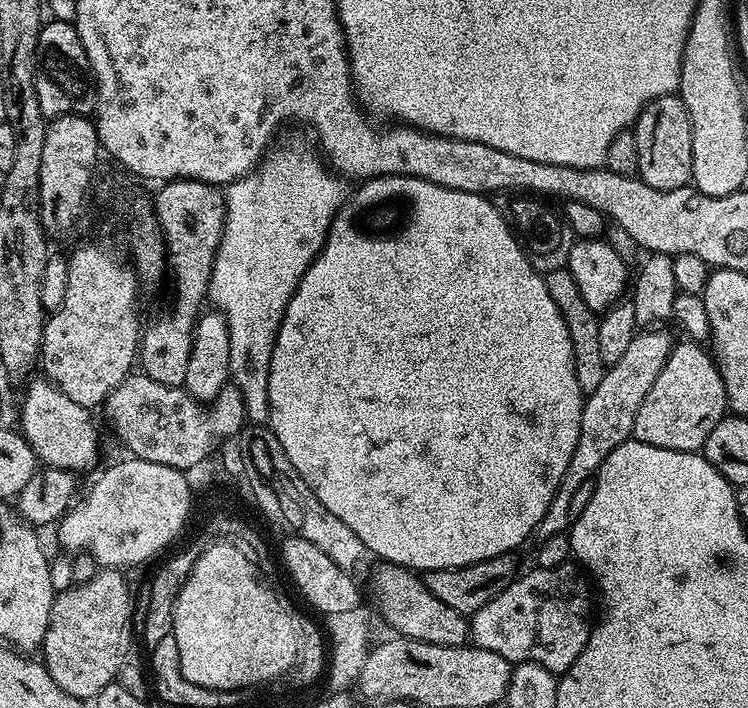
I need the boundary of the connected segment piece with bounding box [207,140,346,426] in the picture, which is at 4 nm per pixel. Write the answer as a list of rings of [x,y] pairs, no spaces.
[[[288,140],[269,147],[259,164],[242,178],[223,189],[224,223],[220,245],[216,251],[207,299],[211,307],[224,315],[230,330],[230,382],[242,394],[245,417],[260,426],[270,410],[270,362],[276,335],[286,306],[312,259],[320,253],[334,218],[344,206],[345,181],[330,170],[315,147],[300,140]]]

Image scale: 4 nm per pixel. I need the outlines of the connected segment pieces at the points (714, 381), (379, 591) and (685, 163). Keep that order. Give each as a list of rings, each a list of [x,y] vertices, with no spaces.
[[[673,343],[662,374],[658,374],[654,386],[650,386],[650,394],[646,394],[638,409],[638,418],[634,418],[631,439],[666,450],[699,453],[706,438],[710,438],[710,430],[714,430],[729,411],[728,395],[713,353],[707,352],[703,343],[685,343]]]
[[[380,562],[377,565],[372,572],[372,600],[376,603],[375,611],[392,628],[393,633],[409,640],[421,640],[427,644],[441,644],[451,648],[461,647],[469,639],[469,617],[462,615],[458,610],[450,610],[450,606],[446,606],[446,602],[438,602],[438,598],[434,598],[434,594],[430,594],[423,579],[413,569],[387,562]]]
[[[679,95],[659,96],[654,98],[640,111],[640,117],[634,125],[638,142],[638,176],[646,182],[646,186],[654,186],[654,190],[678,190],[685,187],[692,178],[692,123],[686,106],[680,101]]]

